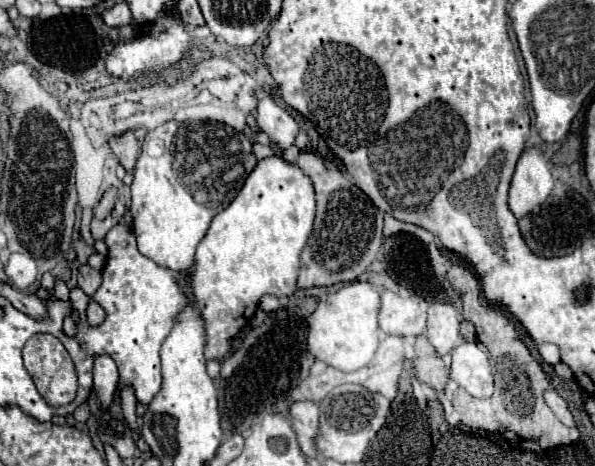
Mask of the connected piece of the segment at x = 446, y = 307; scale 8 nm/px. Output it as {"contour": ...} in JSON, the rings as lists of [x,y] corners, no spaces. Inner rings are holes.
{"contour":[[[435,303],[429,307],[425,335],[433,345],[437,357],[443,357],[445,353],[453,351],[455,343],[459,341],[459,323],[461,323],[459,305]]]}

